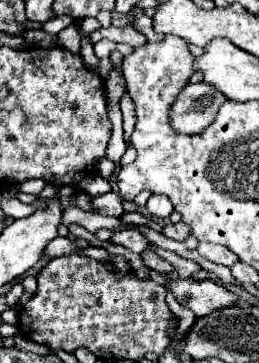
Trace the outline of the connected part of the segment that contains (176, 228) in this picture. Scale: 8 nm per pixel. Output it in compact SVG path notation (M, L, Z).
M170 223L164 226L162 234L170 239L176 239L176 241L184 241L190 235L190 231L186 227L188 225L184 225L184 223L176 223L176 225Z

